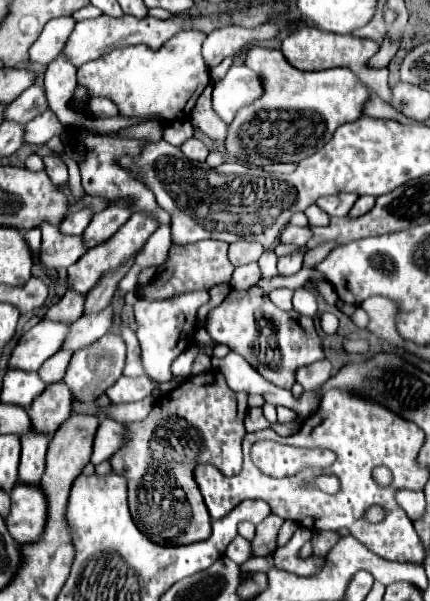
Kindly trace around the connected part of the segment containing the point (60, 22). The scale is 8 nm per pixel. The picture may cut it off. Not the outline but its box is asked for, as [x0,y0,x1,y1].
[29,18,75,64]

